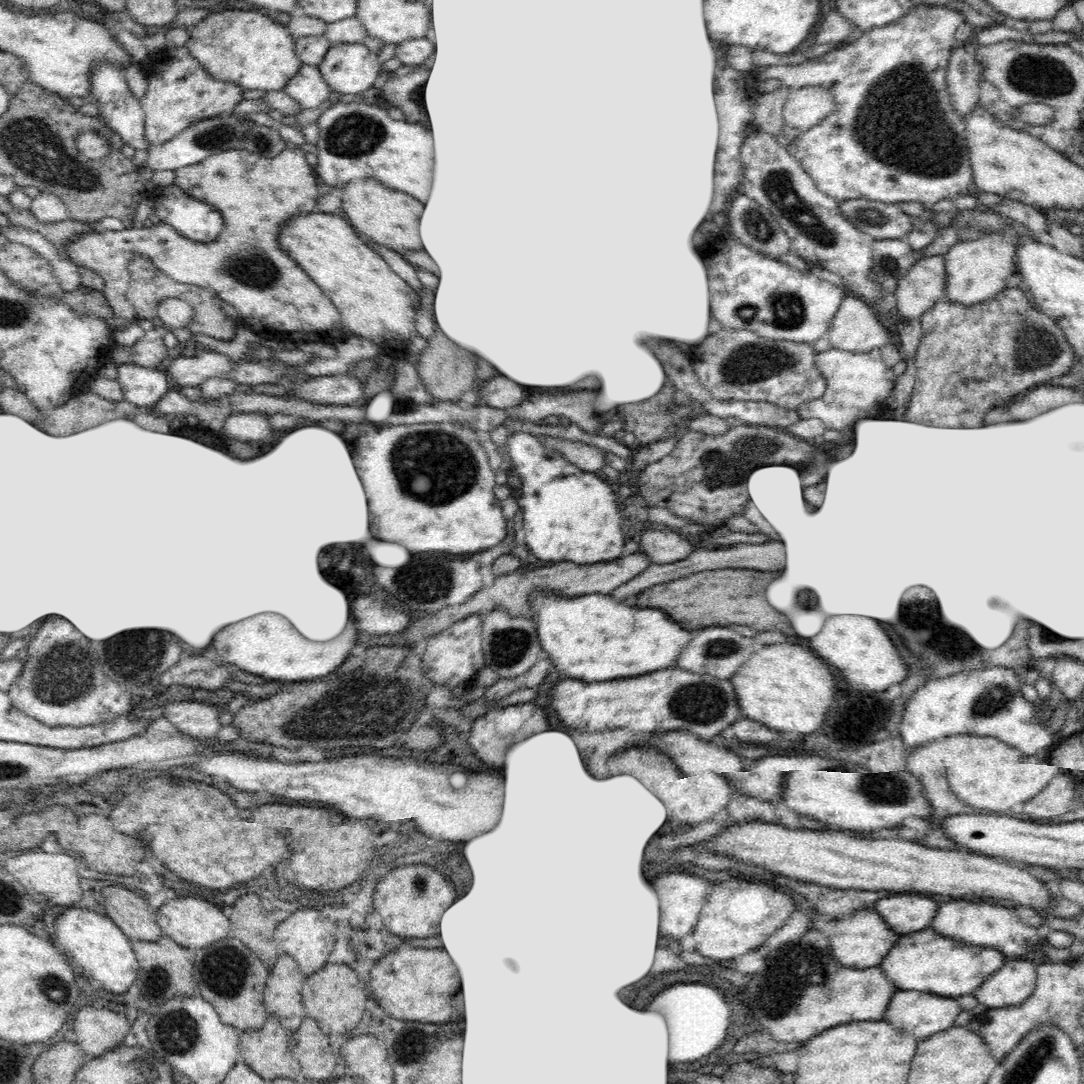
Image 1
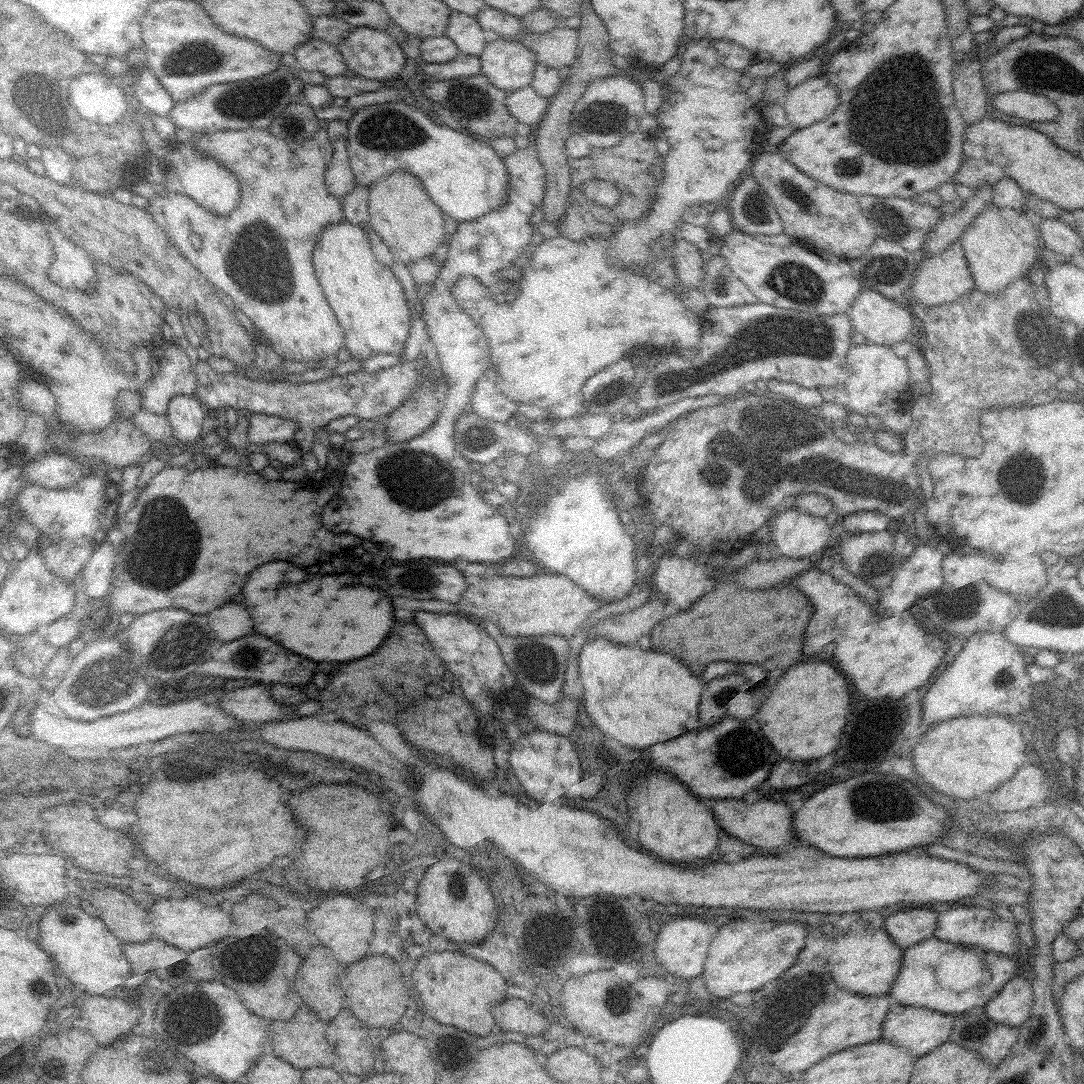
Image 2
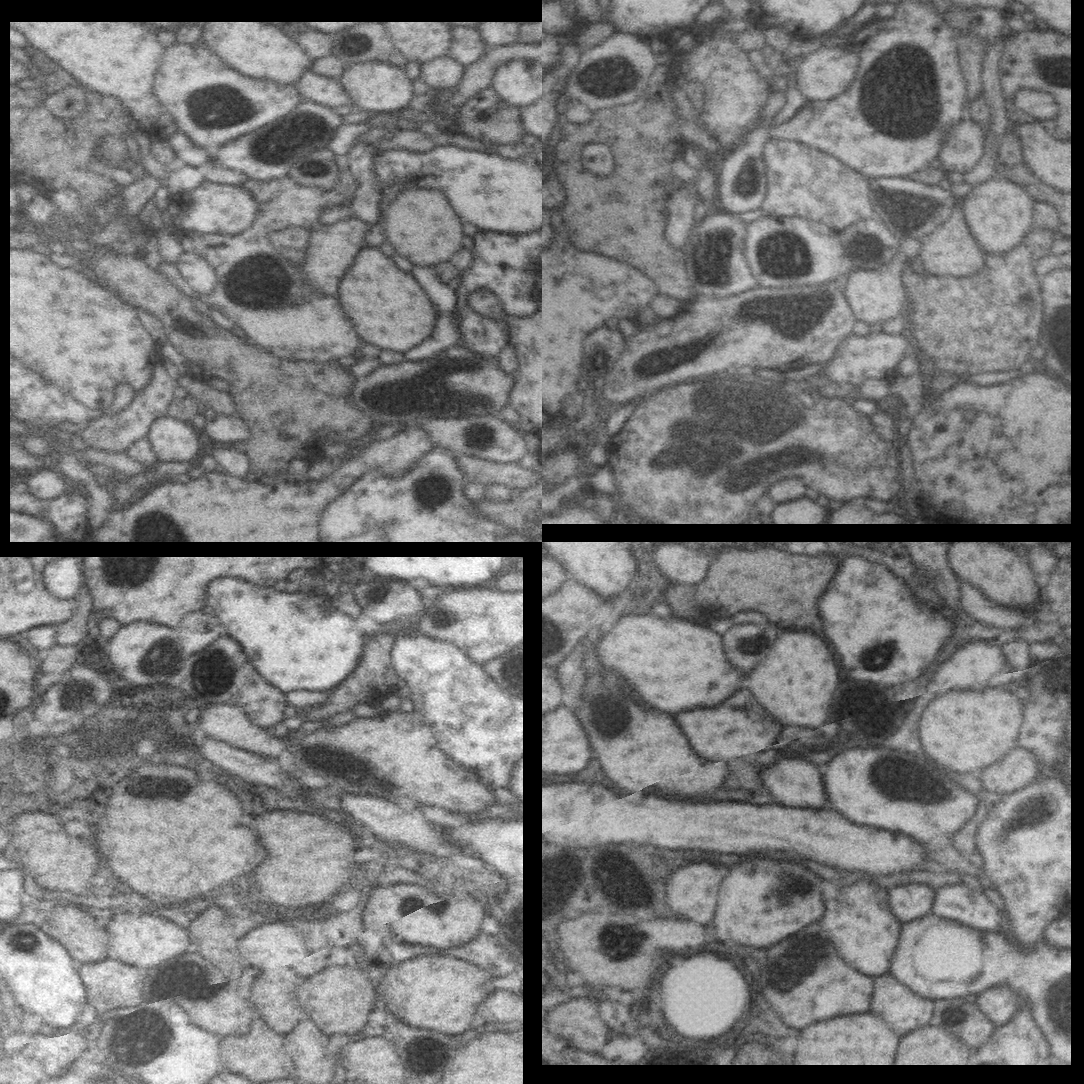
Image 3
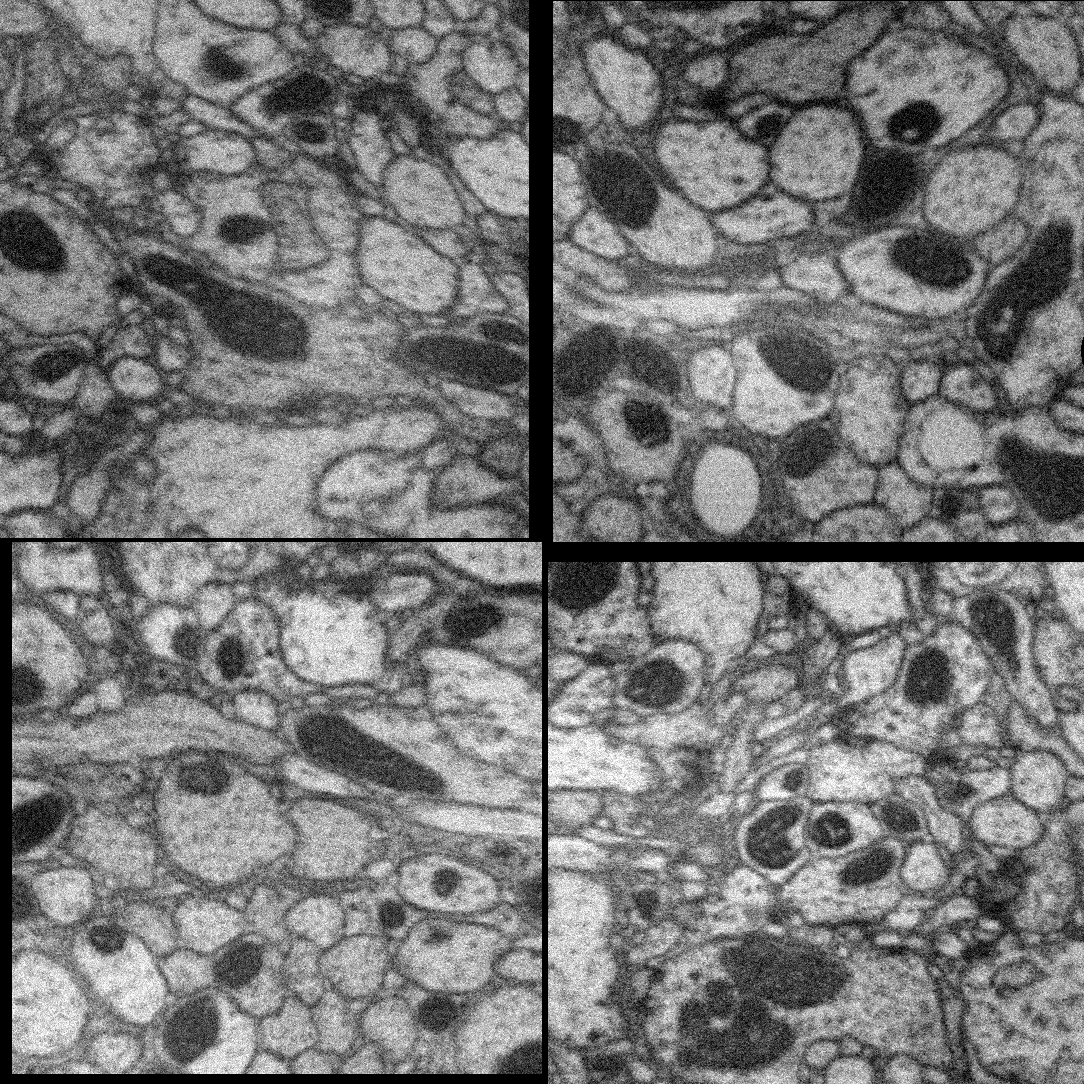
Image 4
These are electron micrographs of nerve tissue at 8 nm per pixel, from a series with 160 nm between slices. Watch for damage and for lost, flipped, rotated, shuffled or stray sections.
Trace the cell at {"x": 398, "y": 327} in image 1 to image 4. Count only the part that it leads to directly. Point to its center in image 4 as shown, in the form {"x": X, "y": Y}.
{"x": 404, "y": 268}

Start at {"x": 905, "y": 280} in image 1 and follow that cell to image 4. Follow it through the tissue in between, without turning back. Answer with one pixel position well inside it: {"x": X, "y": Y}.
{"x": 1006, "y": 822}

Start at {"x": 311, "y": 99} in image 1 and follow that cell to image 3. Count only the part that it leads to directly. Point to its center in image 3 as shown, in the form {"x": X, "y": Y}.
{"x": 327, "y": 91}

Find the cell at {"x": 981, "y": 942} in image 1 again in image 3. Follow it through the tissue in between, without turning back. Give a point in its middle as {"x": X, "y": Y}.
{"x": 961, "y": 903}

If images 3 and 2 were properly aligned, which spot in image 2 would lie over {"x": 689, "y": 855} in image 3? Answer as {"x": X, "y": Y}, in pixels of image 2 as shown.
{"x": 678, "y": 907}

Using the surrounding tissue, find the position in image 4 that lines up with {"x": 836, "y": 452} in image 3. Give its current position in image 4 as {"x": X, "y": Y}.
{"x": 887, "y": 1013}

